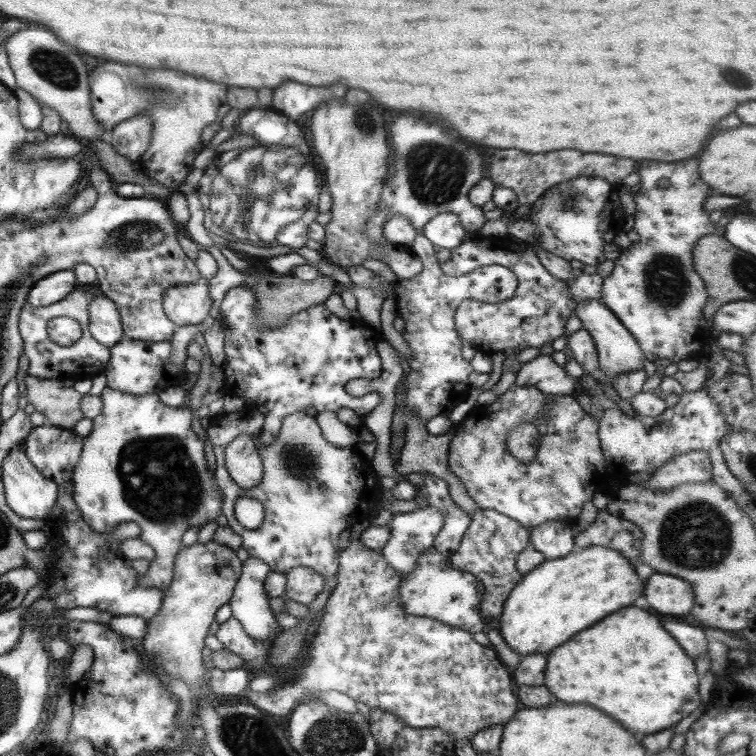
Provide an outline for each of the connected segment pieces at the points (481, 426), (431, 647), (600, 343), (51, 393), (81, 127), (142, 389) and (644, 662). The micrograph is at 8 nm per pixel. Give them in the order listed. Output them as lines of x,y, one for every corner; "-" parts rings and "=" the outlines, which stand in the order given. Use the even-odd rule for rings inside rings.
512,385
492,405
476,405
469,416
457,423
450,446
447,446
448,470
461,481
476,506
508,516
527,530
545,521
574,521
584,502
591,500
593,494
601,490
599,480
607,475
597,438
597,421
591,413
584,412
573,396
555,395
549,413
545,417
537,417
545,404
546,395
537,388
-
521,422
537,427
536,456
527,463
504,454
507,433
=
359,539
351,541
349,546
338,553
335,580
336,584
334,590
330,592
327,603
323,607
324,613
320,621
313,625
315,633
309,647
303,652
304,662
301,664
300,672
290,682
277,688
277,690
273,690
272,693
270,691
255,692
251,691
249,688
245,689
245,698
247,698
249,704
273,716
285,716
286,714
291,714
297,705
301,705
301,702
317,700
318,694
320,694
321,691
336,690
337,692
346,694
355,702
357,701
361,702
361,704
365,704
369,710
377,708
381,709
381,711
393,713
393,715
397,716
397,719
401,720
401,723
411,728
441,729
445,731
447,735
453,737
453,744
464,738
469,739
473,737
475,732
480,731
481,728
489,727
493,724
505,724
505,722
517,712
517,699
515,699
513,692
511,692
512,675
510,669
499,660
497,652
492,646
484,647
477,644
477,641
474,641
471,635
464,630
449,627
443,623
437,623
430,618
405,614
398,604
399,585
401,585
400,575
385,562
385,558
383,558
380,551
368,549
=
585,299
585,301
577,302
574,310
574,315
581,321
581,329
585,330
593,340
598,365
603,370
607,380
611,380
611,377
617,374
643,369
641,359
644,357
637,342
601,301
=
25,375
24,395
34,410
45,416
45,425
72,429
83,413
79,409
82,395
73,388
65,388
61,381
41,380
=
22,26
15,33
9,34
2,46
5,46
5,54
9,58
16,87
57,112
66,133
89,141
107,138
104,129
91,113
87,68
81,62
81,58
75,54
77,50
69,52
71,46
61,44
61,41
47,28
27,28
27,26
=
123,336
108,349
110,358
103,370
106,387
133,396
155,394
167,387
179,387
179,378
175,378
173,368
168,360
169,353
171,353
170,344
169,341
145,343
=
627,606
627,608
619,608
617,612
605,616
605,620
597,622
593,628
587,628
583,632
577,632
573,634
565,644
557,646
550,650
551,654
547,654
547,670
545,670
544,685
547,690
561,702
567,702
567,704
589,704
589,706
595,706
599,708
601,712
605,712
607,716
611,716
613,720
617,720
625,730
629,730
631,734
635,732
641,732
641,734
653,734
653,732
659,732
665,730
666,728
673,727
682,718
685,718
690,712
695,710
700,705
699,693
697,693
697,684
699,684
698,677
700,676
700,670
697,670
699,674
695,674
695,668
693,668
693,660
687,658
681,650
681,646
663,630
663,626
659,624
659,620
641,610
641,608
633,608
633,606

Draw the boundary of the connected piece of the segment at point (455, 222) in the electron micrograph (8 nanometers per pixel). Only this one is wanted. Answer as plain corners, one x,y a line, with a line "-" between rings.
439,213
423,225
421,234
440,249
457,248
467,238
466,230
461,227
459,219
451,213

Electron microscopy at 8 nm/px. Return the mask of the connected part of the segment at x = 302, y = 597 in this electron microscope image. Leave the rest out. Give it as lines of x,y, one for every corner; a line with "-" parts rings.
296,566
285,574
284,596
288,600
308,606
321,592
323,577
312,568

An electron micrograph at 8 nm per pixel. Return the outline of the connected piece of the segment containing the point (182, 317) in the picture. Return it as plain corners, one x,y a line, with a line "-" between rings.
199,276
195,282
165,289
161,304
165,316
176,327
199,325
211,309
207,279

